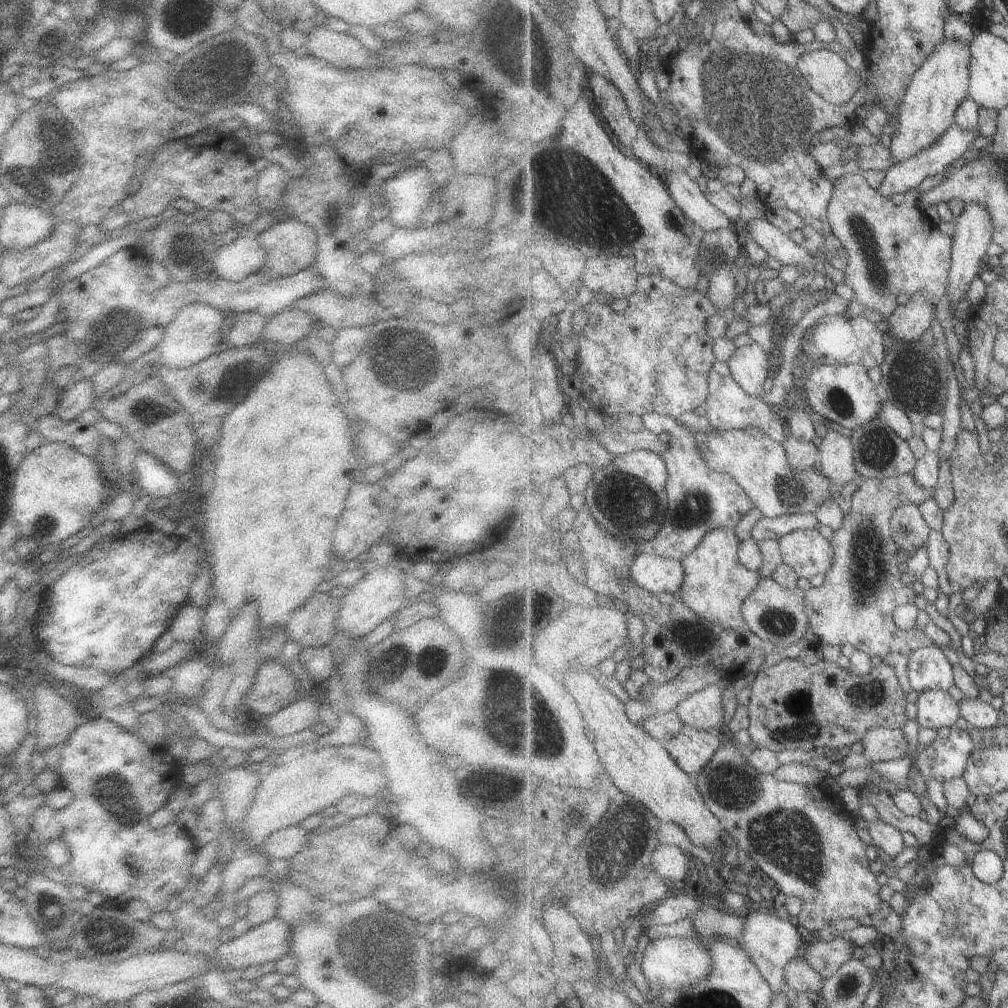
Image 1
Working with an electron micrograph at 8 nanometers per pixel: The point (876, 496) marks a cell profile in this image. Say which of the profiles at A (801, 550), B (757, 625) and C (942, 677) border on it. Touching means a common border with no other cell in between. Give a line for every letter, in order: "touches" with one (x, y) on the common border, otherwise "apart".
A: touches (834, 557)
B: touches (806, 608)
C: touches (909, 662)

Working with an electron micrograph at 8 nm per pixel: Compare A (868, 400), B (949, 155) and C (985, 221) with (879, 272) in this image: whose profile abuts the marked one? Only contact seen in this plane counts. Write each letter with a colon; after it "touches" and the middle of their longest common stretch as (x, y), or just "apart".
A: apart
B: touches (881, 193)
C: touches (951, 264)

